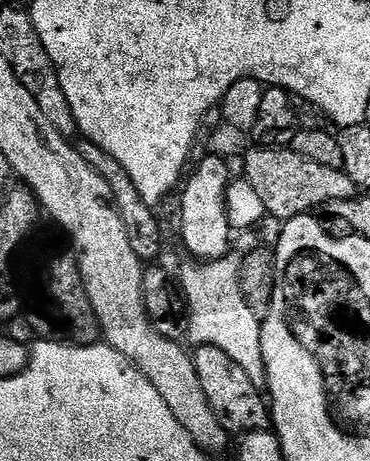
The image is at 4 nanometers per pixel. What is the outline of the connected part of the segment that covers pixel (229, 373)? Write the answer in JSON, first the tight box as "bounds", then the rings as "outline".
{"bounds":[192,345,271,434],"outline":[[[197,345],[192,352],[196,374],[200,378],[200,386],[204,390],[204,398],[208,398],[208,406],[218,415],[218,421],[231,434],[248,432],[265,432],[271,427],[270,410],[265,395],[255,386],[252,378],[239,364],[232,362],[224,350],[216,350],[216,346]]]}

